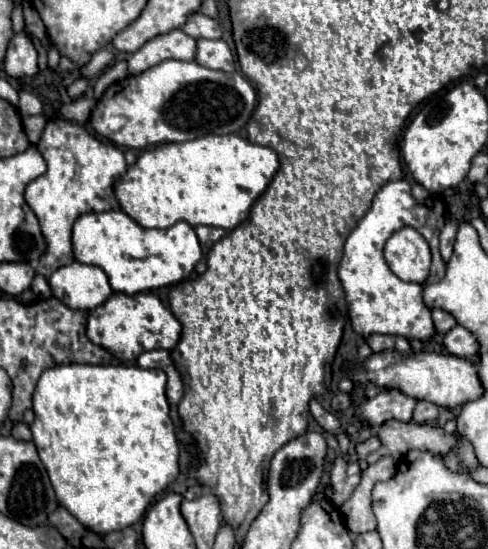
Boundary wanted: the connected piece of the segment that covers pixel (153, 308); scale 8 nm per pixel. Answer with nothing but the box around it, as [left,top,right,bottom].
[86,292,182,364]

